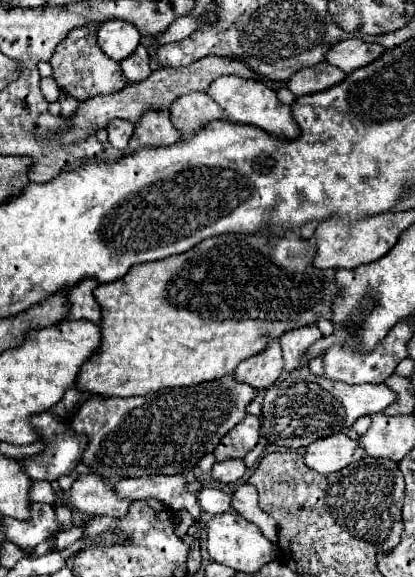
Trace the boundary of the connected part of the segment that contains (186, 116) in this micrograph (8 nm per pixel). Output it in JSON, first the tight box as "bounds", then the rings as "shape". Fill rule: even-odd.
{"bounds":[170,93,224,137],"shape":[[[188,93],[170,105],[170,119],[182,137],[192,137],[210,121],[224,119],[224,111],[206,93]]]}

